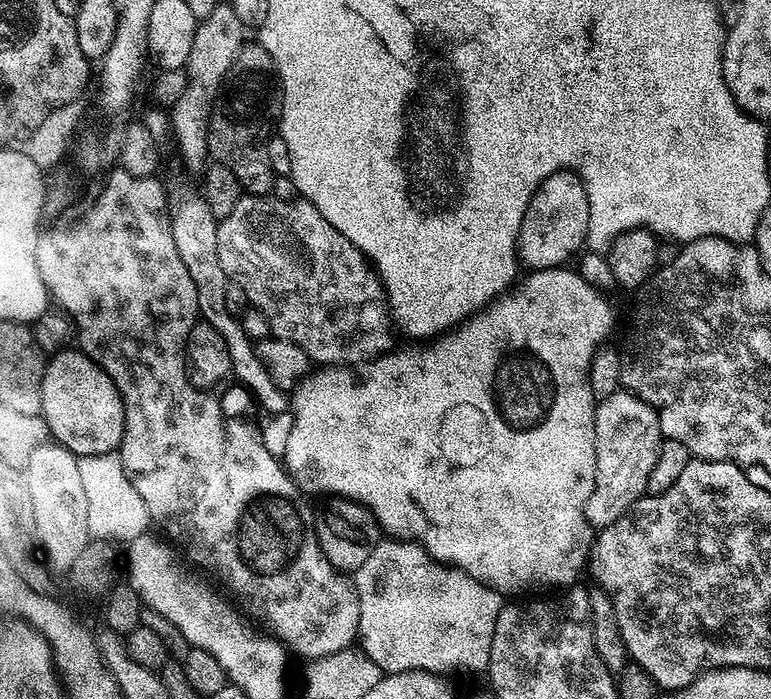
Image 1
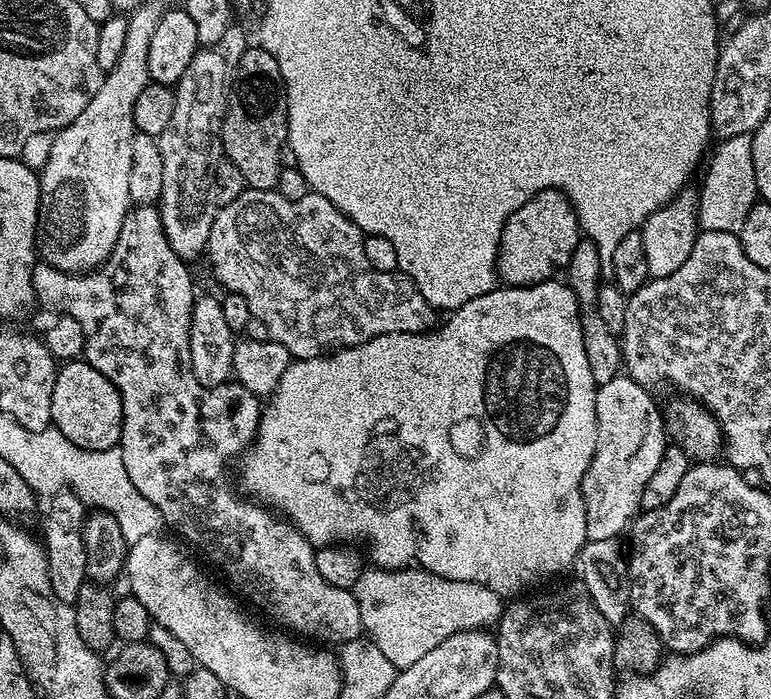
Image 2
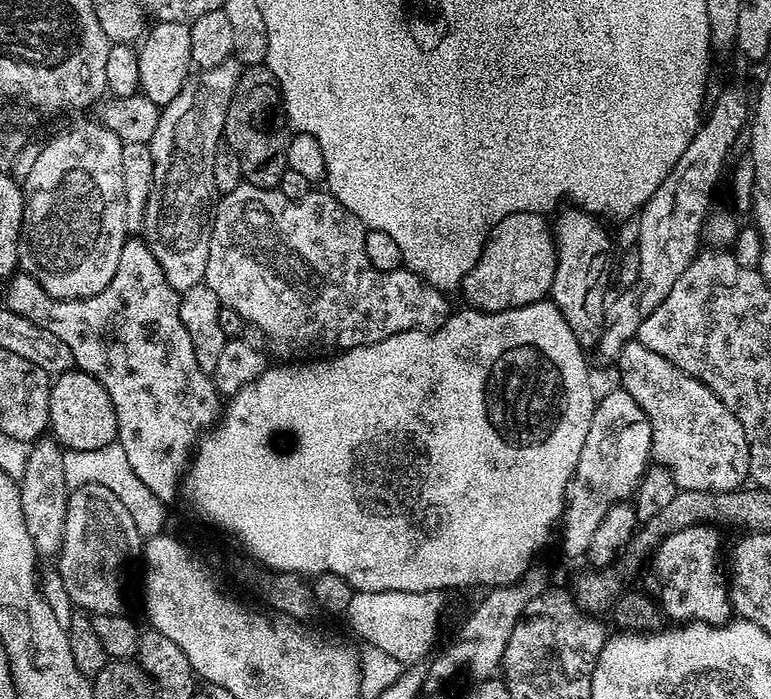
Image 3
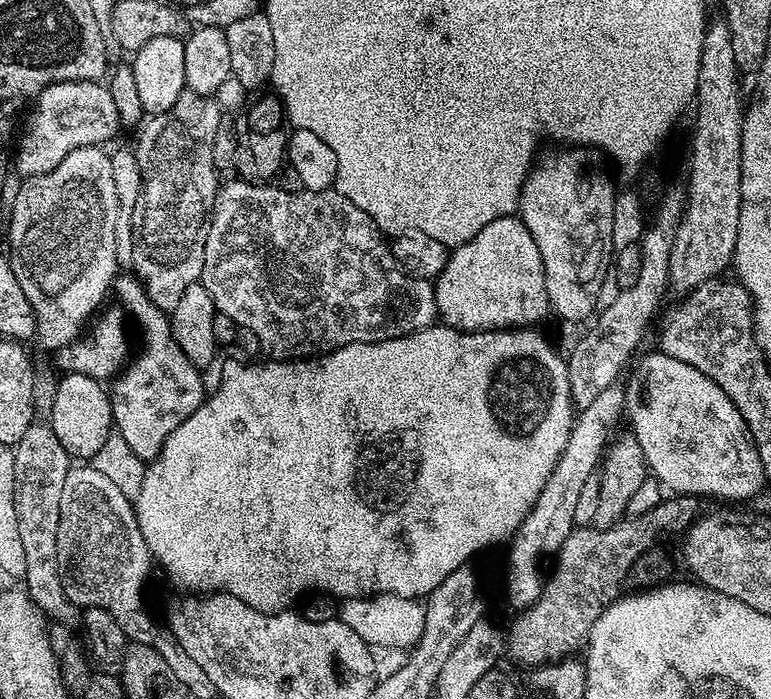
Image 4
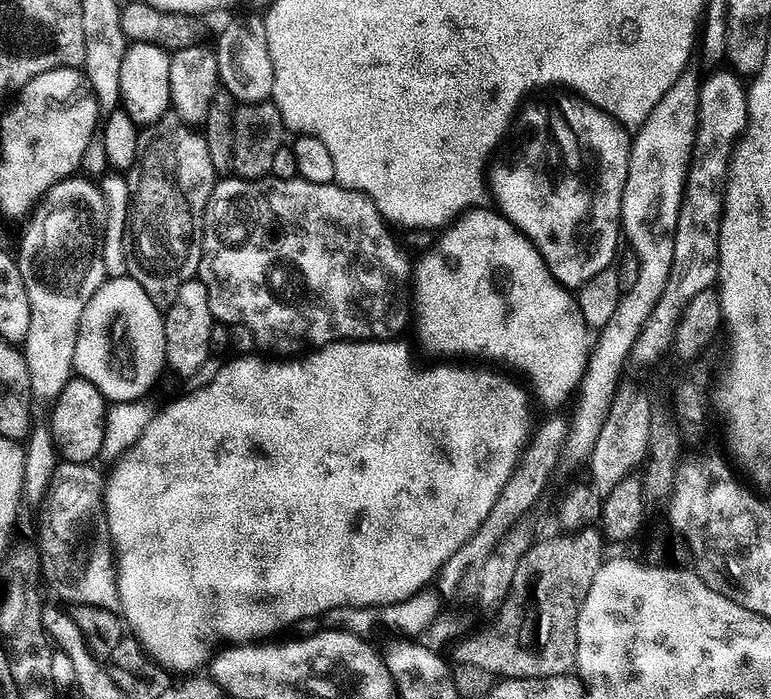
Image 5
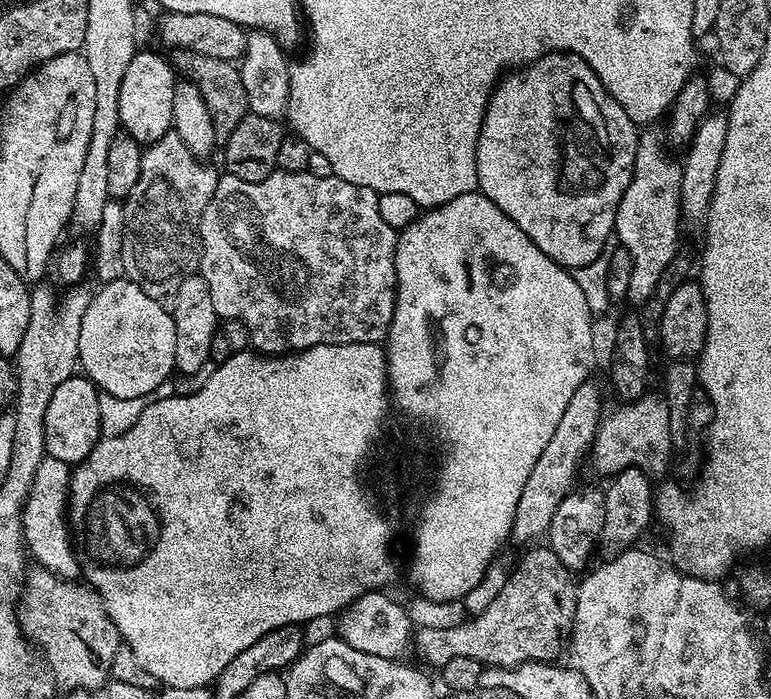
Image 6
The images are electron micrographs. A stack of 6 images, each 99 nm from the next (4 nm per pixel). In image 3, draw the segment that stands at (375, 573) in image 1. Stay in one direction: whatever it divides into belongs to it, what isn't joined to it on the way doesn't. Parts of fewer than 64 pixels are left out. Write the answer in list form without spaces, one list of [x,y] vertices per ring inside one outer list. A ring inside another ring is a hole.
[[[406,590],[353,591],[346,613],[348,624],[377,653],[384,653],[400,666],[416,666],[436,640],[445,597],[438,592]]]

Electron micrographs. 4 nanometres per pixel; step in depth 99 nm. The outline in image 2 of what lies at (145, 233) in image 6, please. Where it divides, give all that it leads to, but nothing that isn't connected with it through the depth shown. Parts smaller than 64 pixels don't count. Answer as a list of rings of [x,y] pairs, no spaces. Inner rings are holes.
[[[229,26],[218,42],[197,48],[186,74],[174,85],[174,115],[158,138],[162,150],[162,194],[158,201],[162,226],[174,254],[186,262],[205,255],[218,211],[214,166],[222,152],[220,127],[236,67],[250,46],[247,34],[236,27]]]

